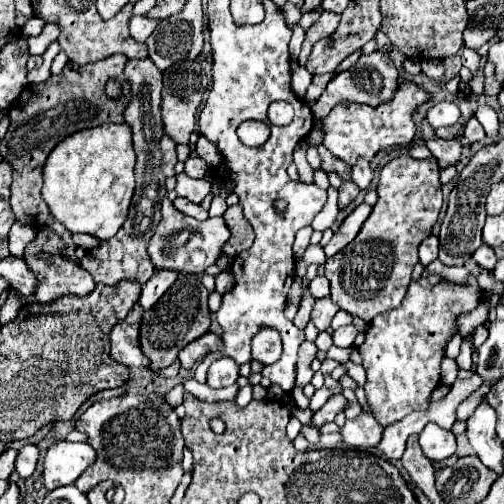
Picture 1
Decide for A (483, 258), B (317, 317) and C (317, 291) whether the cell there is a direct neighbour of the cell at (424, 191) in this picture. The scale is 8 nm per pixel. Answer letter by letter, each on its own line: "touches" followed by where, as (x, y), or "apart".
A: apart
B: touches (334, 303)
C: touches (329, 284)

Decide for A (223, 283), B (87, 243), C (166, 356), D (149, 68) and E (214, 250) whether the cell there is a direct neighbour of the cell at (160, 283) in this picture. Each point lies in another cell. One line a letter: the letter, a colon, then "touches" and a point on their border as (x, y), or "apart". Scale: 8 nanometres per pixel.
A: apart
B: apart
C: touches (162, 294)
D: touches (150, 277)
E: touches (168, 269)

